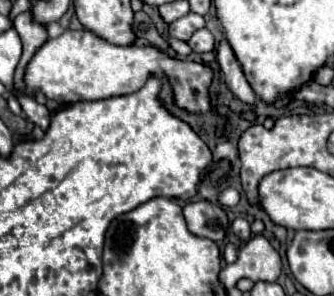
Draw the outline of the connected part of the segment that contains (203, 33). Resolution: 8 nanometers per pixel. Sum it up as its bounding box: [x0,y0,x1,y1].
[189,29,215,53]

